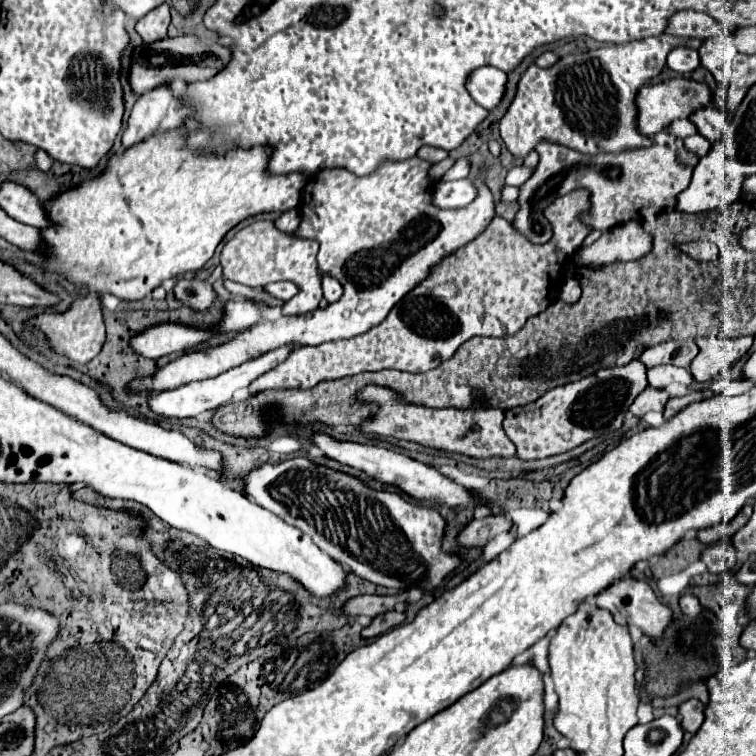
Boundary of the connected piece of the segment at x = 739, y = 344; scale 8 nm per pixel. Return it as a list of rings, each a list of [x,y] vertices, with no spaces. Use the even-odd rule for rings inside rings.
[[[702,337],[696,339],[700,347],[700,355],[692,361],[690,373],[694,381],[704,383],[730,369],[740,357],[748,353],[752,347],[752,337],[738,339],[718,339],[718,337]]]

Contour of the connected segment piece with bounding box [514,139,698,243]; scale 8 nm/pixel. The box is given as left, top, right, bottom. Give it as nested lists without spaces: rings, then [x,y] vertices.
[[[682,139],[676,141],[676,151],[682,163],[676,163],[676,151],[666,145],[652,145],[644,149],[624,151],[624,153],[598,153],[598,155],[578,155],[568,147],[558,147],[554,143],[540,143],[536,147],[540,163],[532,179],[520,187],[520,211],[514,219],[514,227],[522,231],[532,243],[548,243],[552,239],[552,225],[544,219],[542,209],[552,203],[556,197],[562,197],[578,187],[590,191],[592,211],[586,215],[586,221],[600,231],[608,231],[624,221],[640,221],[642,209],[654,207],[658,211],[672,209],[676,197],[690,185],[692,167],[698,163],[698,157],[688,153],[682,145]]]

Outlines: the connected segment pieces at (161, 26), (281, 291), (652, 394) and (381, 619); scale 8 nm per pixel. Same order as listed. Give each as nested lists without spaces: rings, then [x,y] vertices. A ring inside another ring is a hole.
[[[162,3],[136,23],[136,31],[144,43],[154,43],[166,37],[168,25],[170,25],[170,7],[168,3]]]
[[[284,281],[284,283],[270,283],[264,289],[268,289],[276,299],[282,299],[282,301],[290,301],[298,293],[298,287],[294,283],[288,283],[288,281]]]
[[[646,387],[646,389],[636,397],[636,401],[630,405],[630,413],[632,413],[634,417],[642,419],[648,411],[662,411],[666,399],[668,399],[668,393],[666,393],[666,391],[654,391],[652,387]]]
[[[390,611],[390,615],[378,615],[378,619],[374,619],[366,629],[362,629],[362,637],[364,639],[378,637],[378,635],[402,625],[404,619],[406,619],[406,615],[398,613],[398,611]]]

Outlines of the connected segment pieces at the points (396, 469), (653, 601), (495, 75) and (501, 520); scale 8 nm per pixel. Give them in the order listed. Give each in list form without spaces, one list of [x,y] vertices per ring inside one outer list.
[[[316,431],[310,435],[310,441],[314,443],[314,447],[318,447],[326,457],[350,465],[354,469],[364,471],[366,475],[370,475],[372,479],[380,481],[380,483],[388,483],[388,485],[396,485],[400,491],[404,491],[406,495],[422,501],[434,501],[440,505],[448,505],[448,507],[468,507],[472,501],[472,495],[468,489],[464,489],[462,485],[458,485],[456,481],[452,481],[450,477],[444,477],[442,473],[438,473],[434,467],[424,465],[416,459],[410,459],[402,453],[384,449],[384,447],[376,447],[376,445],[362,445],[362,443],[352,443],[352,441],[338,441],[322,431]]]
[[[628,577],[620,579],[618,583],[610,585],[606,591],[602,591],[600,595],[596,595],[598,607],[610,611],[614,615],[614,621],[620,625],[628,625],[628,627],[638,627],[644,635],[652,637],[652,639],[662,639],[664,631],[670,627],[670,623],[674,621],[674,613],[670,607],[664,607],[660,603],[660,599],[656,599],[654,591],[650,589],[650,585],[646,581],[628,581]]]
[[[480,67],[478,71],[474,71],[466,83],[466,89],[470,91],[472,99],[486,107],[486,109],[494,109],[504,93],[506,93],[506,73],[498,71],[494,67]]]
[[[508,513],[486,515],[472,519],[458,535],[460,545],[464,547],[484,547],[490,539],[494,539],[502,531],[512,529],[512,519]]]

